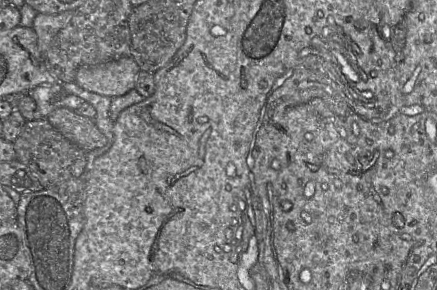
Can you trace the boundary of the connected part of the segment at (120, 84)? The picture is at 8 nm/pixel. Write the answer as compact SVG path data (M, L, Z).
M128 55L100 65L80 66L75 82L88 91L117 97L135 88L140 70L133 57Z

